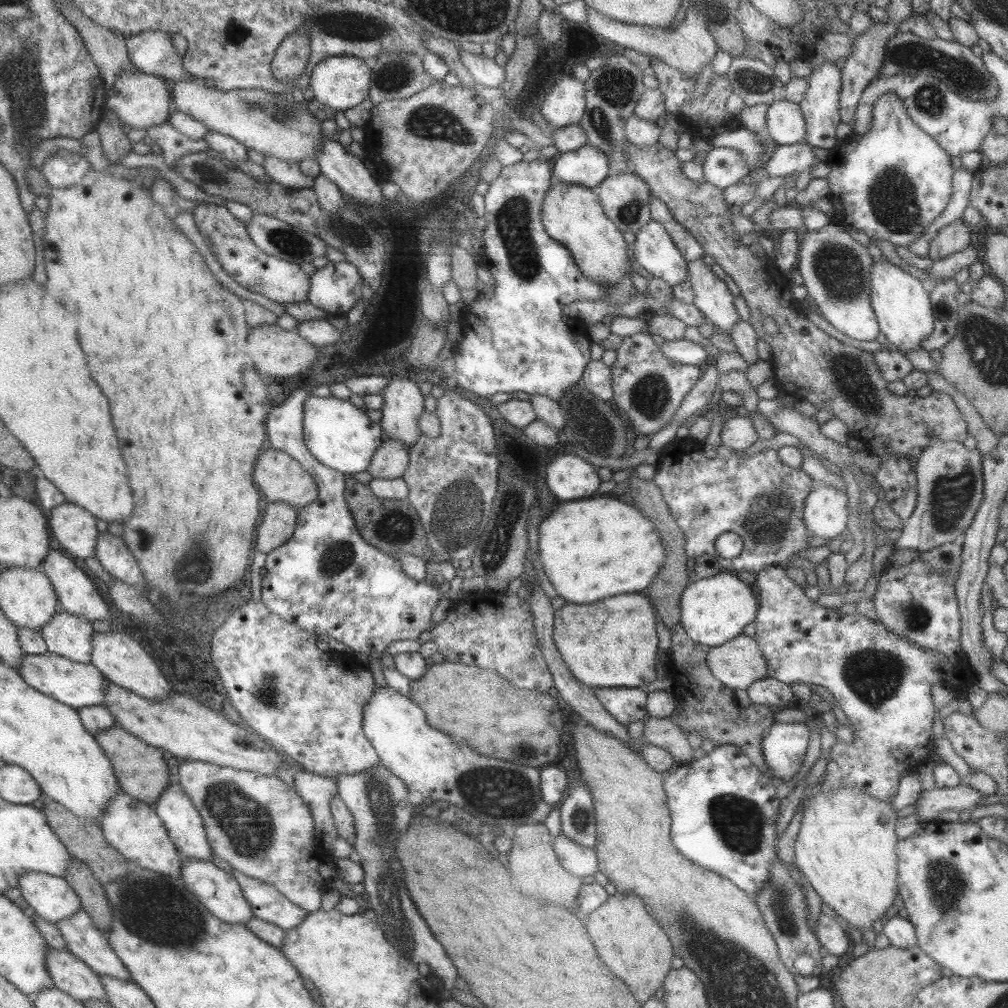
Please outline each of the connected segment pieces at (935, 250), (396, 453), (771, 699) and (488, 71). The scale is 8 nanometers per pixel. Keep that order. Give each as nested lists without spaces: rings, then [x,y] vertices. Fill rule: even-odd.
[[[962,218],[940,228],[928,242],[928,258],[933,262],[963,250],[969,246],[970,230],[971,226],[967,225]]]
[[[387,439],[375,449],[366,471],[373,479],[400,477],[408,465],[409,448],[400,440]]]
[[[766,677],[754,681],[745,692],[753,704],[763,704],[767,706],[786,707],[793,700],[798,700],[792,692],[793,686],[775,681],[773,678]]]
[[[463,47],[458,49],[458,55],[462,65],[474,78],[474,82],[493,88],[499,87],[503,82],[504,68],[497,65],[493,59],[483,54],[464,51]]]

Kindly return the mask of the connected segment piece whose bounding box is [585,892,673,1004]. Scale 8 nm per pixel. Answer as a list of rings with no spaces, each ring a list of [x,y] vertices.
[[[615,892],[607,897],[605,904],[589,914],[585,928],[599,960],[627,984],[629,992],[639,1004],[647,1002],[657,992],[657,988],[662,986],[666,974],[672,969],[673,952],[671,942],[649,918],[643,902],[637,896]]]

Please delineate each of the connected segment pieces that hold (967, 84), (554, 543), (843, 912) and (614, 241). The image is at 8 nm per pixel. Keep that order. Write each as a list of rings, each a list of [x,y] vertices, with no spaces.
[[[901,29],[887,39],[886,48],[877,77],[899,73],[913,76],[922,73],[942,79],[951,92],[969,100],[995,100],[998,96],[999,78],[989,72],[986,62],[981,57],[975,56],[968,46],[963,46],[955,41],[945,41],[938,37],[919,38],[909,31]]]
[[[616,496],[563,502],[538,524],[537,561],[541,563],[545,576],[557,594],[575,604],[589,604],[605,596],[643,590],[665,560],[661,546],[653,523],[634,505],[620,502]]]
[[[836,788],[835,790],[828,790],[827,792],[818,792],[810,797],[807,805],[802,812],[801,826],[798,830],[794,842],[794,864],[802,872],[807,882],[813,887],[813,890],[820,896],[822,902],[833,909],[835,914],[841,916],[845,922],[849,922],[851,926],[859,929],[861,932],[871,928],[871,924],[875,920],[884,920],[885,911],[895,900],[897,890],[897,857],[896,857],[896,836],[893,831],[895,826],[896,814],[895,810],[891,808],[889,802],[881,802],[876,798],[871,798],[868,794],[861,792],[858,788]]]
[[[553,181],[541,203],[541,220],[545,232],[571,253],[575,266],[587,281],[613,286],[624,276],[631,278],[635,273],[627,258],[631,245],[625,242],[623,233],[603,213],[595,190]]]

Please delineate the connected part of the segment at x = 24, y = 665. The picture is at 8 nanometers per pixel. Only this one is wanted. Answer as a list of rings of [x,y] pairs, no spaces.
[[[45,651],[39,654],[23,655],[20,658],[16,672],[23,679],[23,682],[31,686],[31,688],[71,708],[104,704],[102,702],[104,682],[107,680],[90,663],[73,662],[68,658],[63,658],[63,656]]]

